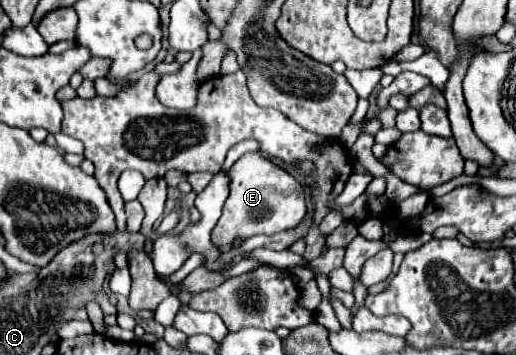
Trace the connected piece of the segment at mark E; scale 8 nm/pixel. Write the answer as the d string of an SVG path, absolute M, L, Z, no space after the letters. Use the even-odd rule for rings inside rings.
M260 152L244 154L230 168L228 178L230 178L230 194L224 202L220 220L212 230L212 242L216 246L232 246L234 240L246 240L256 234L270 236L276 232L284 232L298 226L306 216L304 186L284 168L264 158Z

